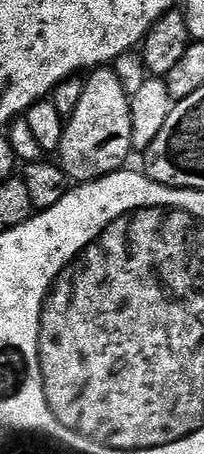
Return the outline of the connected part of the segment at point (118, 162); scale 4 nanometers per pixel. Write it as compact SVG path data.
M112 67L92 69L84 77L83 94L79 106L64 121L59 149L59 163L73 182L98 180L112 172L122 171L134 151L131 142L131 96L125 84L113 73Z

